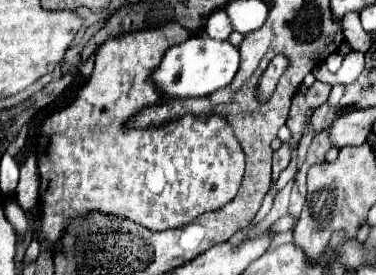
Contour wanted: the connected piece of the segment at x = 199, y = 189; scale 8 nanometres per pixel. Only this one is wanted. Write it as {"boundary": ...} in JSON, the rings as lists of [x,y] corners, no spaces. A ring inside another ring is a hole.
{"boundary":[[[170,22],[164,28],[134,30],[128,34],[120,34],[118,38],[108,38],[96,50],[94,72],[80,88],[74,102],[44,122],[36,154],[40,170],[42,208],[40,240],[46,240],[48,248],[56,246],[56,240],[68,220],[76,216],[86,216],[90,210],[124,216],[150,230],[170,230],[186,226],[202,212],[216,210],[236,196],[244,174],[244,152],[240,150],[240,144],[236,142],[232,128],[226,124],[224,118],[196,118],[188,114],[178,122],[162,128],[124,128],[124,122],[130,116],[134,116],[144,106],[152,106],[152,98],[156,98],[156,90],[148,86],[148,74],[152,74],[152,66],[160,62],[168,46],[180,44],[188,38],[190,32],[178,22]]]}

